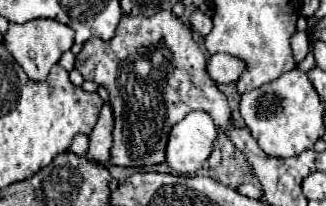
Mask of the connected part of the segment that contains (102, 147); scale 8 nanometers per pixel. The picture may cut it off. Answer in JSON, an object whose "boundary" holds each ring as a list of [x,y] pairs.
{"boundary":[[[109,104],[103,106],[101,116],[91,132],[91,142],[89,142],[89,156],[95,162],[103,162],[109,166],[109,148],[111,148],[111,130],[113,130],[113,112]]]}

